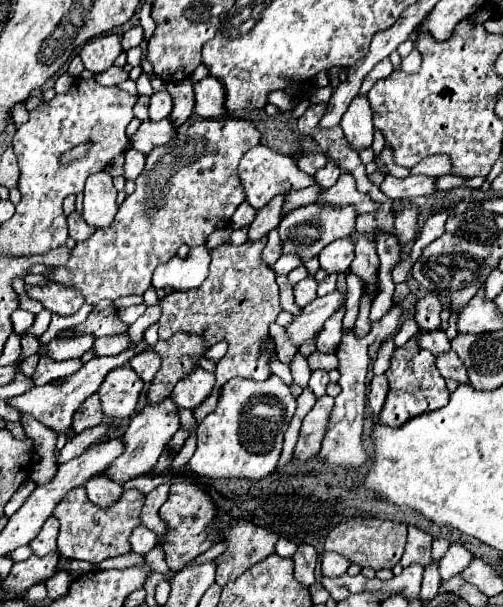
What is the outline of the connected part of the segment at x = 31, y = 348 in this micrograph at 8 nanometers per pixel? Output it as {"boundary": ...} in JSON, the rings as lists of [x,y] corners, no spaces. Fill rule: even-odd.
{"boundary":[[[22,335],[20,343],[22,343],[22,359],[38,353],[38,337],[36,335]]]}

